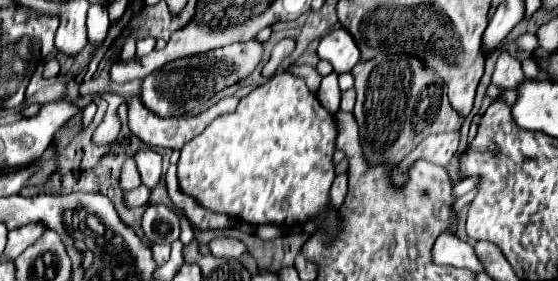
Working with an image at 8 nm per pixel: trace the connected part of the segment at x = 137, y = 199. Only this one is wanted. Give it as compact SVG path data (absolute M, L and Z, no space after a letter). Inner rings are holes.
M139 186L139 188L123 194L125 206L129 206L129 208L137 208L137 206L147 204L147 198L149 198L149 188L147 186Z

